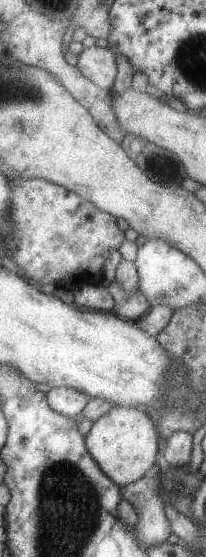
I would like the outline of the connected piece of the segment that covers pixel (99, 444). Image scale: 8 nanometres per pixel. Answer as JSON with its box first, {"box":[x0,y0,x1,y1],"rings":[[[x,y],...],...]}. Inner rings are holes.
{"box":[85,406,162,489],"rings":[[[114,406],[94,422],[85,438],[85,443],[98,467],[118,485],[118,488],[122,489],[130,483],[139,481],[154,468],[161,452],[162,440],[154,421],[146,415],[146,412],[136,407]]]}

